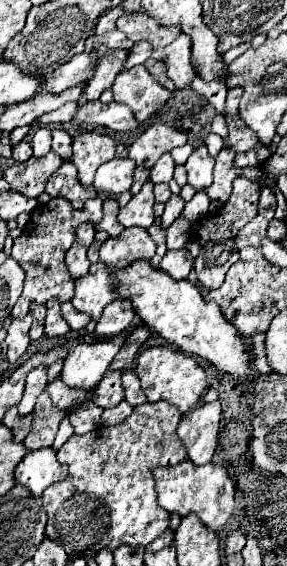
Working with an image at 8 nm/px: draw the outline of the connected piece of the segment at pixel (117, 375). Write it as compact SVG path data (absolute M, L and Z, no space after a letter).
M107 371L107 377L99 381L99 385L93 389L93 403L107 409L117 405L125 397L121 387L121 371Z

